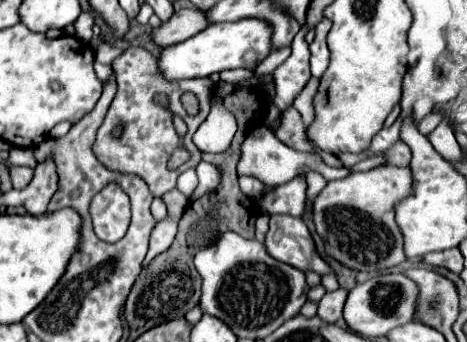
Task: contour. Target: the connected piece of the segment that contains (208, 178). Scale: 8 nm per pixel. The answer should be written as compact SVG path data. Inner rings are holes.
M200 161L198 167L196 167L196 175L198 175L198 187L196 191L190 195L190 201L202 197L204 193L210 193L210 191L216 191L218 183L220 183L220 169L216 169L216 165L212 163L206 163L206 161Z

